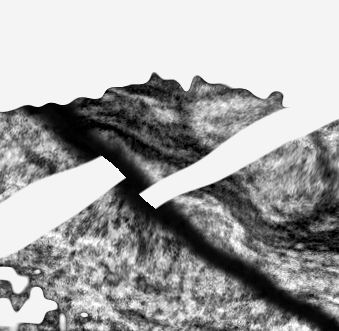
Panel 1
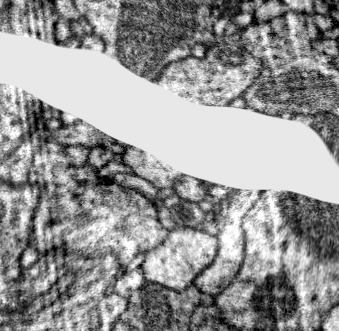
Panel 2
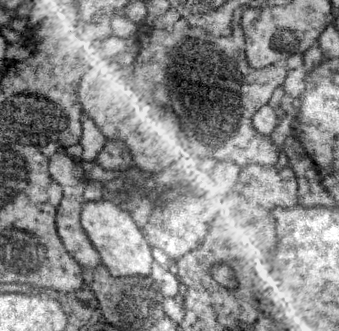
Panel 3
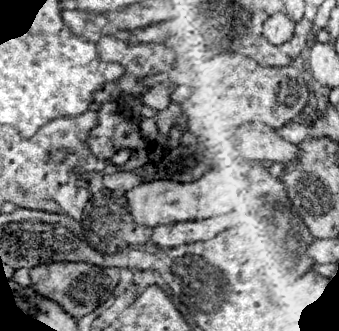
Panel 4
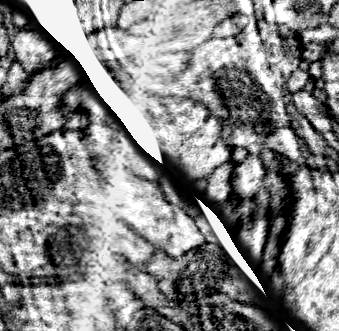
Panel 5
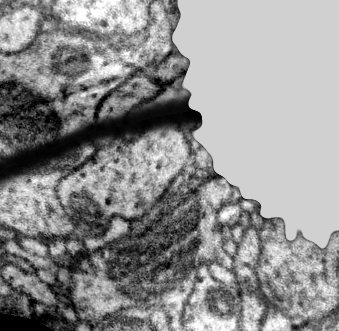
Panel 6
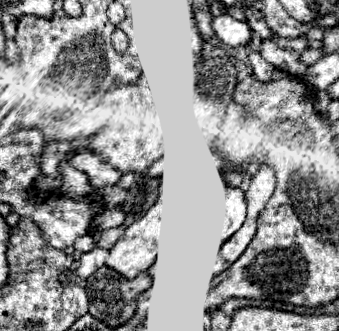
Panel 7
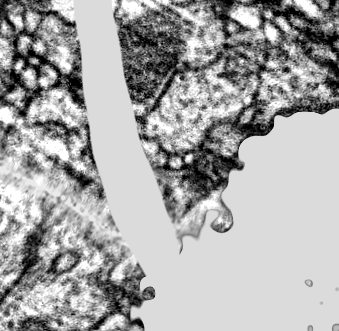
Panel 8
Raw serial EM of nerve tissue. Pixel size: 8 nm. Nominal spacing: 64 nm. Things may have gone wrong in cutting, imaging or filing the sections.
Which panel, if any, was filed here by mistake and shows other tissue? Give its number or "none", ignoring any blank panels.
1

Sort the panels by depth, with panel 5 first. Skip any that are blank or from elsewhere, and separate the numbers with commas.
5, 4, 7, 8, 3, 2, 6

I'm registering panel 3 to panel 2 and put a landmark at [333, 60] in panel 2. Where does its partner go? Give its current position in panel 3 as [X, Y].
[5, 69]

